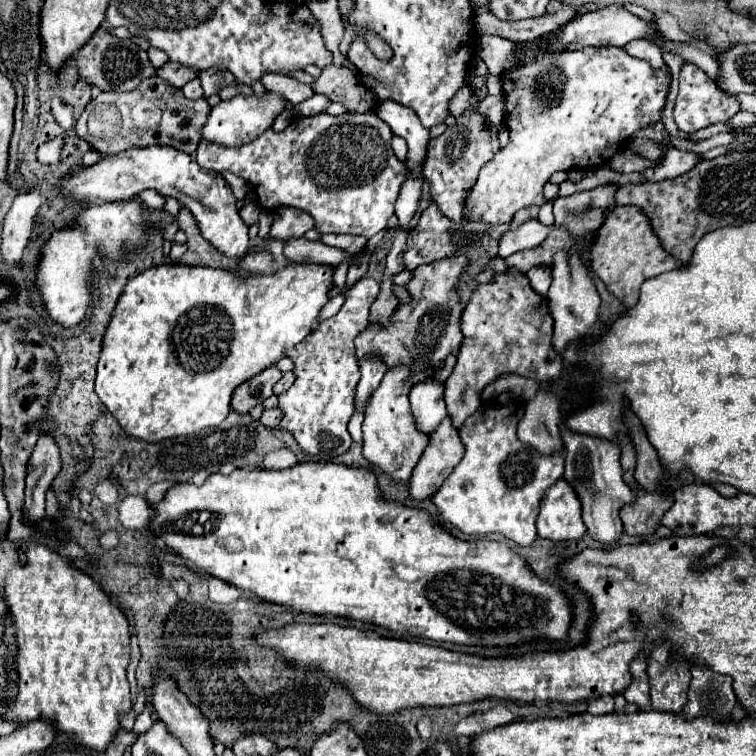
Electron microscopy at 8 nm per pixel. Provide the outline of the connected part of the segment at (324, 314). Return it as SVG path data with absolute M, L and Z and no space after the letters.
M340 293L330 299L330 301L320 311L318 322L336 315L345 302L344 296Z

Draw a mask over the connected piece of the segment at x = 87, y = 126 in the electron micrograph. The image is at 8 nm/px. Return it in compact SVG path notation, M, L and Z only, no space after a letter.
M158 76L144 78L136 90L112 94L100 92L78 118L78 136L84 138L94 150L104 154L118 154L128 146L172 146L180 152L192 154L200 144L200 130L208 118L208 102L188 100L180 88L168 86Z

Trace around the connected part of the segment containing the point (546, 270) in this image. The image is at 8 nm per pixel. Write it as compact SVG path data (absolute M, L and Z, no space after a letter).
M534 266L528 272L528 278L534 280L534 290L542 296L546 296L550 284L552 284L552 268L550 266Z

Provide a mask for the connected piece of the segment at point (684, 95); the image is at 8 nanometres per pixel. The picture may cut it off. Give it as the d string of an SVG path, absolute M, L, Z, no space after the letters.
M684 64L680 72L680 94L676 100L676 124L682 132L692 134L700 128L706 128L710 124L730 120L734 114L740 112L740 102L732 96L724 96L716 84L706 76L704 70L700 70L696 64Z

